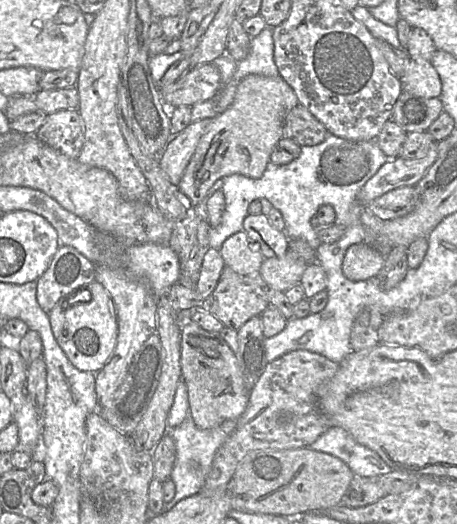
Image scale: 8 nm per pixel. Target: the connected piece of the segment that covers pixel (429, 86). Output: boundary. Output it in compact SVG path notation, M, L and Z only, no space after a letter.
M410 59L399 77L402 90L421 98L439 98L441 80L432 66L424 59Z

